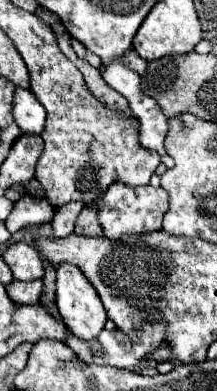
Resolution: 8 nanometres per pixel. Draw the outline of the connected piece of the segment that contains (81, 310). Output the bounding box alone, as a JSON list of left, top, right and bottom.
[55,263,107,341]

